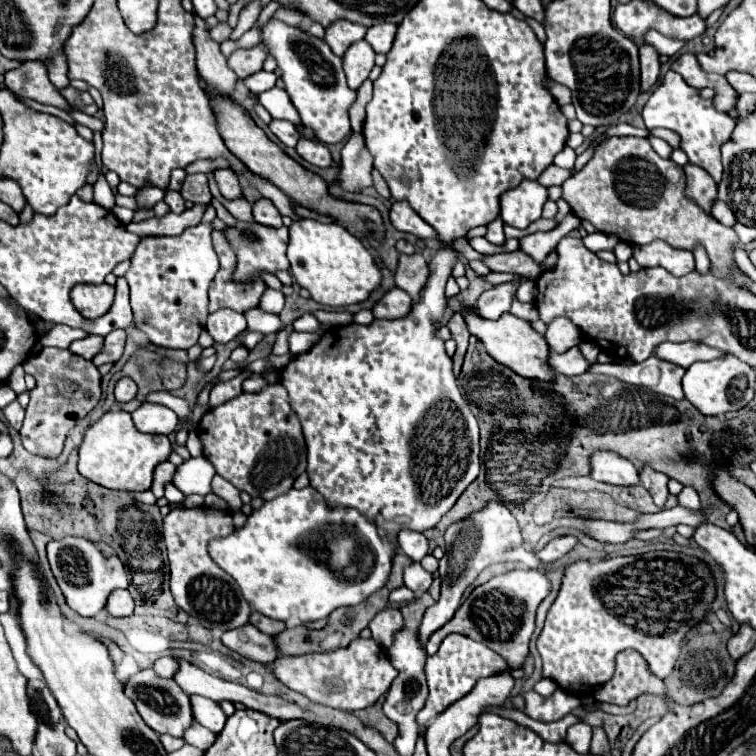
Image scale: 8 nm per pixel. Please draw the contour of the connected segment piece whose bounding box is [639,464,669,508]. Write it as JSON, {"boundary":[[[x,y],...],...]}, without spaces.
{"boundary":[[[645,464],[641,470],[639,470],[639,478],[641,478],[641,484],[649,490],[649,494],[653,496],[655,504],[659,508],[665,506],[667,502],[667,496],[669,496],[669,490],[667,490],[667,476],[663,472],[657,472],[653,470],[649,464]]]}

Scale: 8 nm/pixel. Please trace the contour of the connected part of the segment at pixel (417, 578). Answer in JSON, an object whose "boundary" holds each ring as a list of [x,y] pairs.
{"boundary":[[[419,562],[411,564],[405,568],[405,586],[415,592],[415,596],[421,596],[423,592],[429,590],[433,576],[421,568]]]}

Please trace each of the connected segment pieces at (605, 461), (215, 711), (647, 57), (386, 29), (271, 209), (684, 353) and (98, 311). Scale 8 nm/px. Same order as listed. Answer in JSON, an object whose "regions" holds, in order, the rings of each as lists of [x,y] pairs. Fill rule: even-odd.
{"regions":[[[[597,450],[591,454],[591,476],[601,482],[629,486],[637,484],[637,468],[623,456],[611,450]]],[[[189,696],[191,700],[191,712],[193,712],[193,718],[203,724],[205,728],[213,730],[215,734],[221,732],[221,728],[225,726],[225,712],[219,708],[217,702],[209,700],[209,698],[201,698],[201,696]]],[[[641,44],[639,58],[641,58],[641,90],[649,90],[659,78],[661,68],[659,52],[651,44]]],[[[381,22],[381,24],[375,24],[375,26],[367,28],[365,40],[373,46],[375,52],[387,54],[389,48],[391,48],[391,44],[393,44],[395,32],[397,32],[397,26],[395,26],[395,24],[391,24],[391,22]]],[[[259,198],[259,200],[253,202],[253,218],[255,218],[259,224],[265,224],[265,226],[273,226],[273,228],[283,226],[281,214],[279,214],[277,208],[273,206],[273,202],[267,200],[267,198]]],[[[663,342],[653,350],[653,356],[657,356],[659,360],[677,364],[681,368],[689,368],[693,362],[699,362],[699,360],[713,360],[721,354],[723,352],[697,342],[681,342],[681,344]]],[[[77,284],[71,290],[71,300],[75,304],[75,308],[79,310],[81,316],[85,318],[99,318],[103,316],[111,304],[113,304],[113,296],[115,296],[115,286],[111,284]]]]}

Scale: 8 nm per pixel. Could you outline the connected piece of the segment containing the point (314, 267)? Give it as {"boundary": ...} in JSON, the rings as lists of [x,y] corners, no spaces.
{"boundary":[[[297,218],[289,226],[289,248],[287,248],[287,258],[291,262],[291,274],[297,280],[301,288],[307,288],[311,298],[319,304],[325,306],[349,306],[355,302],[363,302],[381,282],[381,272],[369,254],[369,250],[363,246],[363,242],[347,232],[339,224],[323,224],[313,218]]]}

